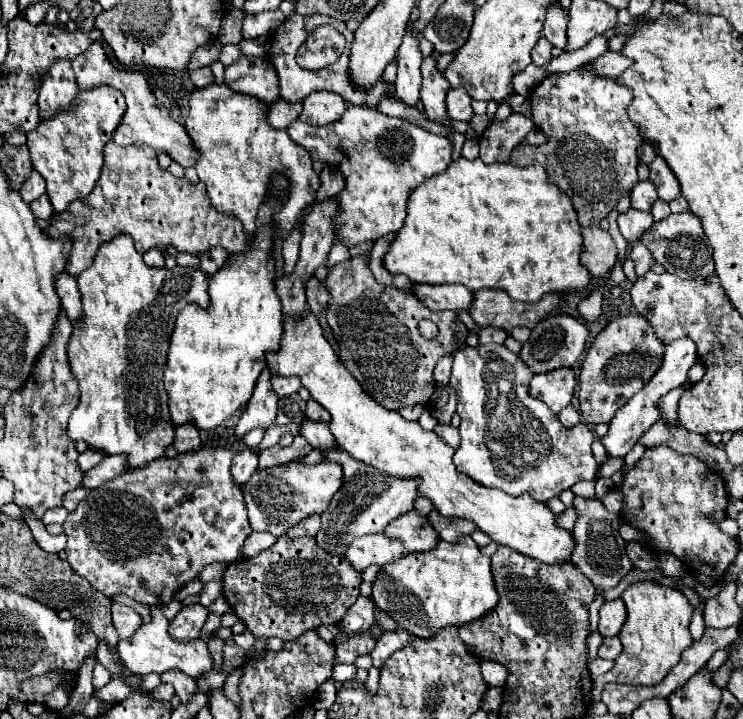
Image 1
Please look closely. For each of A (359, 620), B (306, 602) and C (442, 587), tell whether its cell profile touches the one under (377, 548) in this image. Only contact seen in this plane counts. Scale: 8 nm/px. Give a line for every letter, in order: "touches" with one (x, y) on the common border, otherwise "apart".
A: apart
B: touches (351, 564)
C: touches (395, 561)

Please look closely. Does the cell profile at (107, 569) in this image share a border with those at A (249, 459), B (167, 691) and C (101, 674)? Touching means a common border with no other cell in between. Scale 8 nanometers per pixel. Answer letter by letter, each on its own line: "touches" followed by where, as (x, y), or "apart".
A: touches (231, 472)
B: apart
C: apart

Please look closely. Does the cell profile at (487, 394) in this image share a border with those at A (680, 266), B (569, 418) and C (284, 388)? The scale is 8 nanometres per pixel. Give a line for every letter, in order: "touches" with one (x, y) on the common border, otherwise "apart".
A: apart
B: touches (565, 425)
C: apart

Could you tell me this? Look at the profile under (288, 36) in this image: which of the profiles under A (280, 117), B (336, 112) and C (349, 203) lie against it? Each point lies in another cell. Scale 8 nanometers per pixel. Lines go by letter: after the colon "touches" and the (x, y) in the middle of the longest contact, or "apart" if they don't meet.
A: touches (290, 101)
B: touches (328, 91)
C: touches (361, 106)

